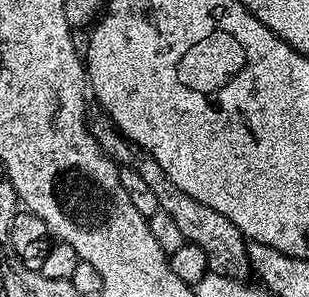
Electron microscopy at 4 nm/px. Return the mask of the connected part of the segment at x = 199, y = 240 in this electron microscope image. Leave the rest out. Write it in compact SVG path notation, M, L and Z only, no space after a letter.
M90 108L87 113L87 124L95 143L99 143L99 147L108 157L113 158L121 169L136 171L147 182L147 187L151 187L155 199L159 199L159 209L167 211L167 215L171 215L171 220L179 226L179 231L183 231L186 242L199 247L199 251L203 251L203 255L207 255L211 273L238 279L250 276L247 238L239 231L239 227L235 227L235 223L231 223L231 219L227 219L227 215L219 215L219 211L215 211L215 207L207 207L207 203L199 203L199 199L195 199L191 195L187 195L187 191L175 187L175 183L171 183L167 171L163 171L163 167L159 167L156 159L149 156L149 152L142 145L136 145L135 142L124 136L118 125L105 114L104 109Z

